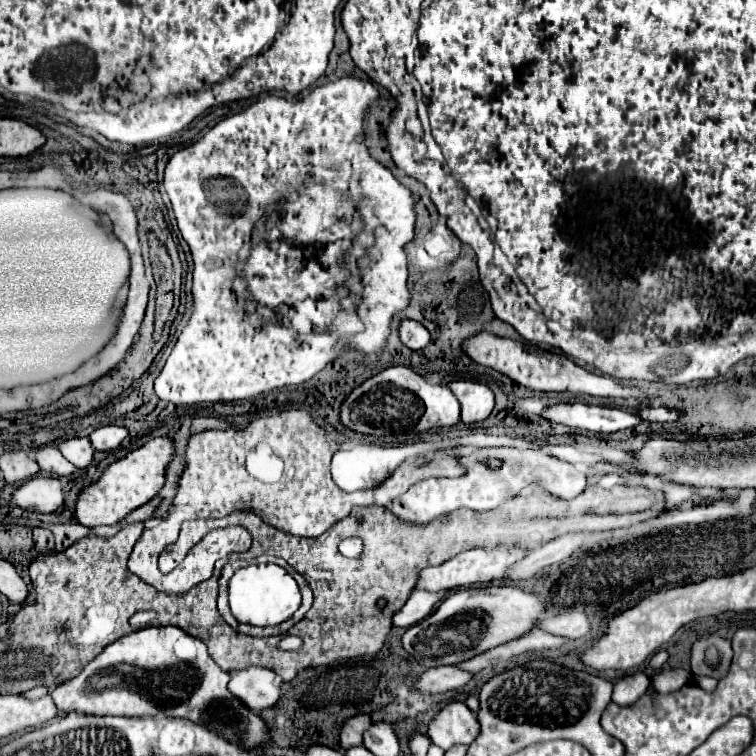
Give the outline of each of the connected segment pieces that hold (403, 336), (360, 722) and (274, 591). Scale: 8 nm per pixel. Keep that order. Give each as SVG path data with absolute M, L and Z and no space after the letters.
M404 320L400 326L400 340L410 350L424 350L432 338L430 338L430 332L420 322Z
M358 714L356 718L348 718L348 722L344 722L342 732L340 732L342 750L348 750L352 746L362 746L364 744L364 732L370 726L372 726L372 718L368 714Z
M248 564L238 568L228 580L228 598L234 618L250 626L276 626L288 620L302 602L296 580L278 564Z

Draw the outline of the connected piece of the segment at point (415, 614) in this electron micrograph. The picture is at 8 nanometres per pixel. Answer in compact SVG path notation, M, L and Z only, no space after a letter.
M414 590L410 594L410 598L406 600L406 604L400 608L400 612L394 614L394 626L400 626L400 628L410 628L414 624L418 624L420 620L424 620L432 606L436 602L440 602L444 598L444 594L428 594L424 590Z

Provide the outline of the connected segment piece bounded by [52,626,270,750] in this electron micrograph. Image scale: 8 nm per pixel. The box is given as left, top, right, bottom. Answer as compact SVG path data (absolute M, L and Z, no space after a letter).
M148 626L138 632L132 632L128 636L122 636L120 640L112 642L98 654L78 676L64 682L52 692L54 704L60 712L84 712L84 714L110 714L110 716L178 716L178 718L190 718L192 722L206 726L208 730L216 732L218 736L226 738L228 742L244 748L254 750L258 746L264 746L270 738L266 720L250 710L240 698L236 698L228 690L230 672L224 672L208 654L204 642L198 638L192 638L178 626Z

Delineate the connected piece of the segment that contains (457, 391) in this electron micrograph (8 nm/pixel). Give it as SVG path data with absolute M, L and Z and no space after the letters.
M458 380L448 384L462 406L462 422L474 424L486 420L494 408L494 394L488 386L472 380Z

